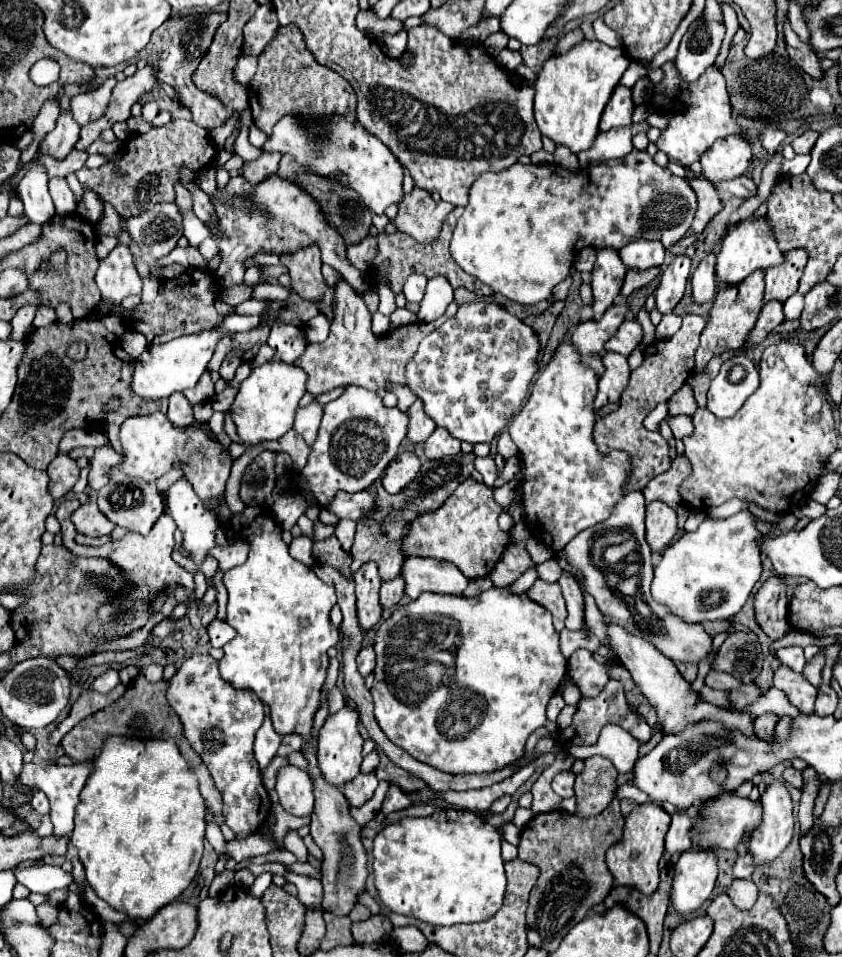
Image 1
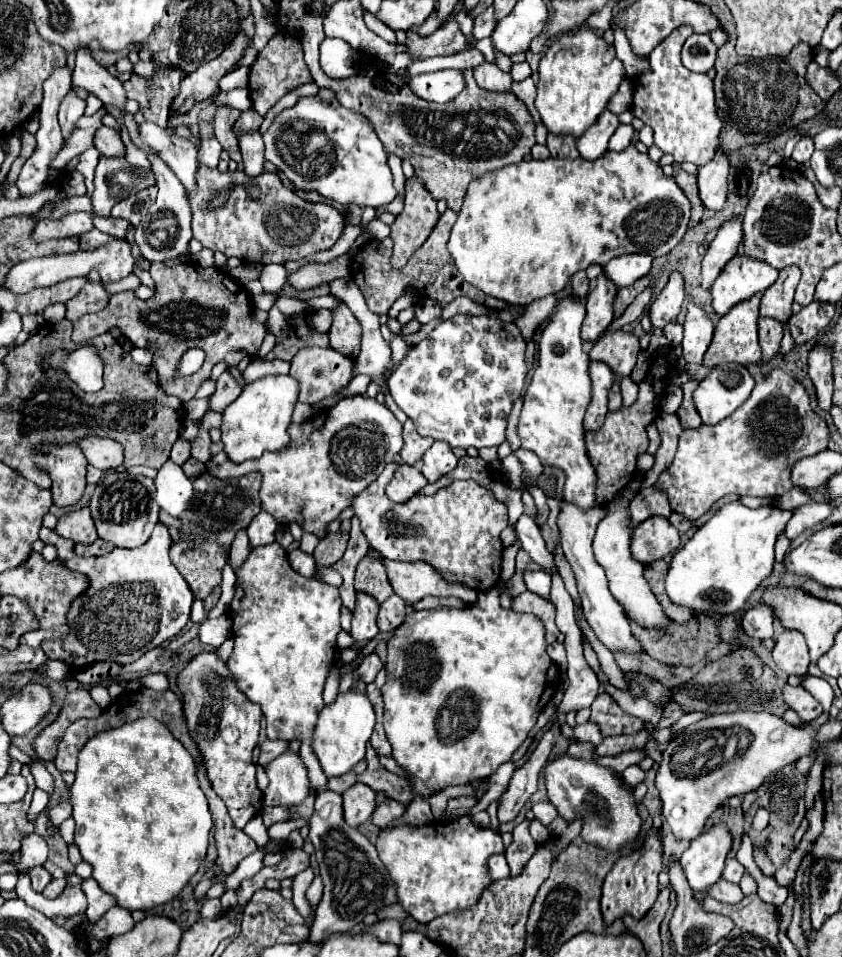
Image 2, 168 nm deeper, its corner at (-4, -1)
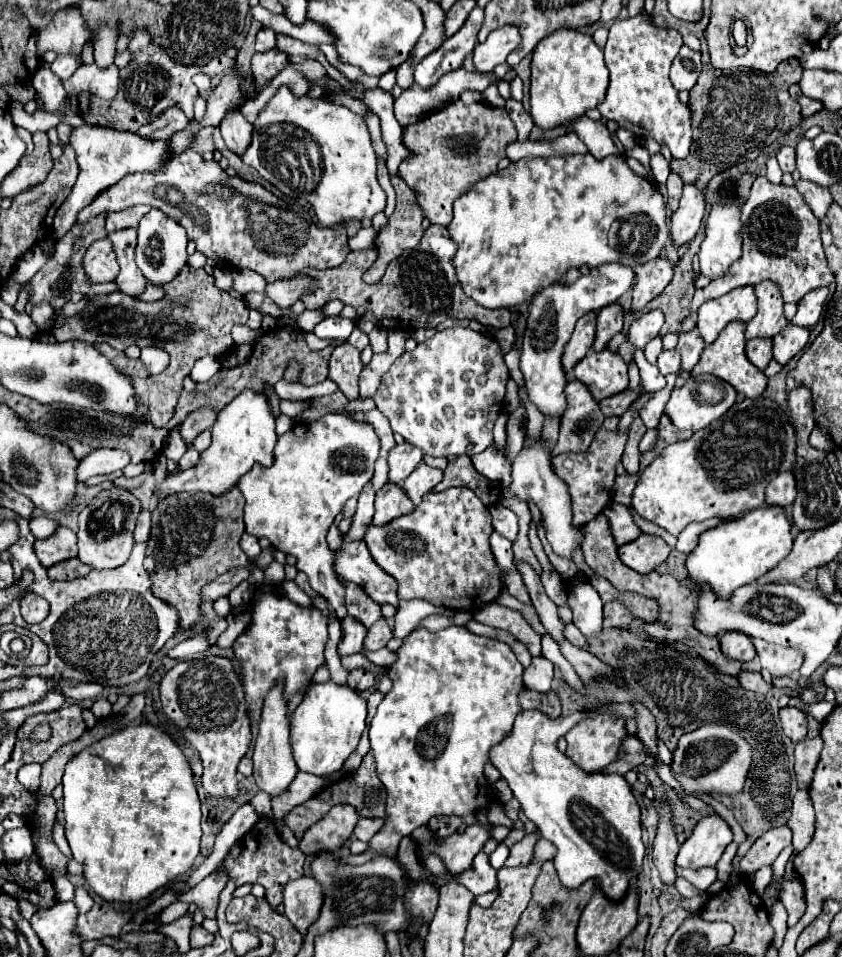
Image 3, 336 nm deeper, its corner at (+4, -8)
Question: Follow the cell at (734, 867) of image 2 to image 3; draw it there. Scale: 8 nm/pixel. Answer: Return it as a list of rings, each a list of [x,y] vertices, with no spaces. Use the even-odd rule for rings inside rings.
[[[675,866],[675,872],[677,872],[679,878],[685,878],[687,882],[691,882],[699,890],[707,890],[717,880],[717,870],[715,868],[691,870],[691,868],[679,868],[679,866]]]

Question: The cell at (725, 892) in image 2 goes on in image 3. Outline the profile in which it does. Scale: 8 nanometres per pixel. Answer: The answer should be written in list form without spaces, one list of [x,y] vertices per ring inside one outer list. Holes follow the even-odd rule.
[[[681,878],[675,880],[675,888],[677,888],[677,892],[679,892],[683,898],[691,898],[691,896],[697,896],[697,894],[707,894],[707,892],[695,890],[687,880],[681,880]]]

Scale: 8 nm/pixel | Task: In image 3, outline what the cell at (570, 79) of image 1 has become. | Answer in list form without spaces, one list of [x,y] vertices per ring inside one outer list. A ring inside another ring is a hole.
[[[559,28],[557,32],[545,36],[533,50],[531,58],[531,118],[543,128],[555,128],[557,124],[569,124],[571,120],[583,116],[589,108],[595,108],[605,98],[609,86],[609,70],[603,60],[603,50],[593,42],[589,34],[571,28]]]

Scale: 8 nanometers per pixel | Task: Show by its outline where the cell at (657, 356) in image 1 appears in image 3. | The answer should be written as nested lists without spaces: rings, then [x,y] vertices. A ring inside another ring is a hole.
[[[605,428],[597,432],[591,442],[591,448],[585,454],[561,454],[551,460],[553,472],[567,484],[571,496],[571,510],[573,510],[573,528],[581,528],[589,520],[593,520],[609,502],[611,502],[611,488],[615,482],[615,466],[621,460],[625,448],[627,434],[611,434]]]

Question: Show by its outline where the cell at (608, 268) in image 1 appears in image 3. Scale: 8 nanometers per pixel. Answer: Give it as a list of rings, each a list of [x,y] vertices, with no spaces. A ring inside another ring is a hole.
[[[589,312],[589,316],[583,316],[575,326],[575,330],[571,334],[571,340],[567,342],[563,358],[561,358],[561,364],[563,364],[567,374],[591,350],[593,340],[595,340],[595,318],[597,318],[597,314]]]

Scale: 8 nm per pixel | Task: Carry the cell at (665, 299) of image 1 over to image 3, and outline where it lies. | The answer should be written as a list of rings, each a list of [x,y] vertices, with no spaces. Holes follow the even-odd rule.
[[[651,310],[649,314],[643,314],[641,318],[637,318],[629,330],[627,330],[627,338],[635,348],[645,348],[661,330],[663,326],[663,312],[661,310]]]

